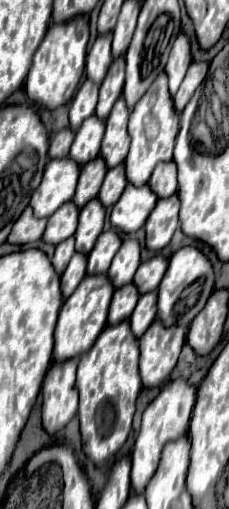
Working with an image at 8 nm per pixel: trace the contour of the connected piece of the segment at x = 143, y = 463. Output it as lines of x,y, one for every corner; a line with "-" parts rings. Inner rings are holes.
176,379
176,381
170,381
168,385
164,385
160,395
146,407
146,411
142,415
142,427
140,427
140,433
134,443
134,451
132,451
132,489
136,493
144,493
144,487
156,473
164,445
168,441
184,437
188,433
190,415
192,415
192,409
196,403
194,393
196,391
188,385
186,379

